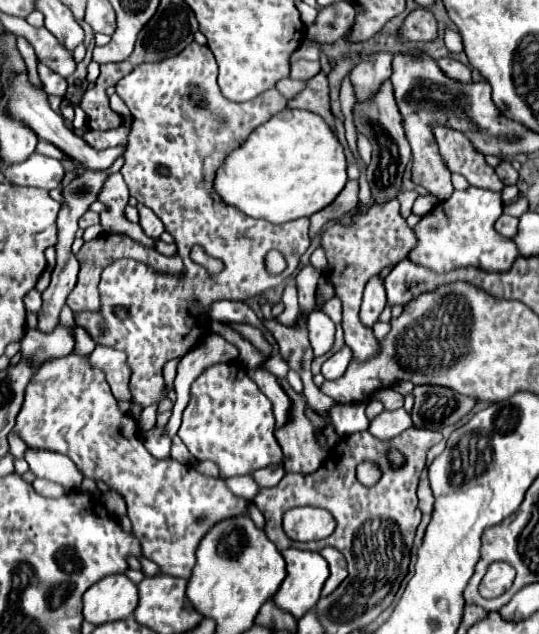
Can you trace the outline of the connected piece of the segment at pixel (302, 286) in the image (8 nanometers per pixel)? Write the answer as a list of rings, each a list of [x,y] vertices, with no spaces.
[[[311,265],[303,267],[297,273],[297,277],[295,277],[295,281],[297,281],[297,295],[299,295],[299,307],[301,309],[309,309],[309,313],[313,311],[313,293],[317,289],[319,277],[321,277],[321,273],[315,267],[311,267]]]

